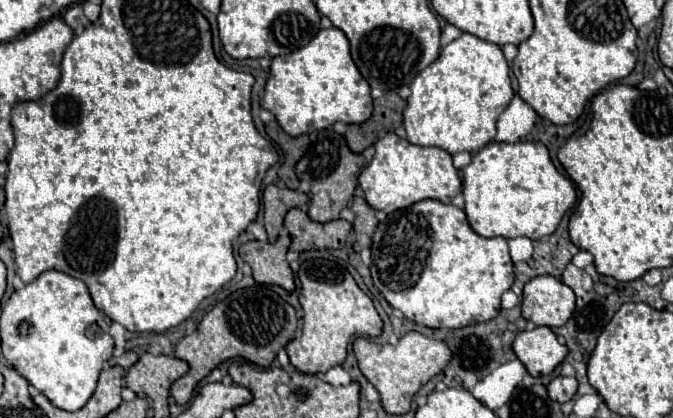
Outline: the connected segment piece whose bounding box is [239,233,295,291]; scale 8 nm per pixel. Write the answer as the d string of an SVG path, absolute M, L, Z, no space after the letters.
M283 233L277 243L261 243L261 241L247 241L239 247L239 255L243 255L245 263L253 269L253 279L265 285L279 285L287 291L295 289L293 271L285 259L287 247L291 239Z

